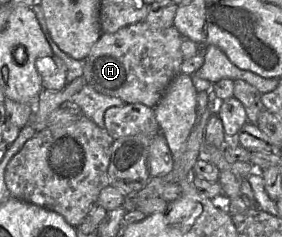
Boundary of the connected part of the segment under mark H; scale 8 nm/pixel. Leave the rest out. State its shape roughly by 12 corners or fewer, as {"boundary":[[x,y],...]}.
{"boundary":[[174,27],[102,34],[84,60],[98,93],[154,108],[184,61]]}

